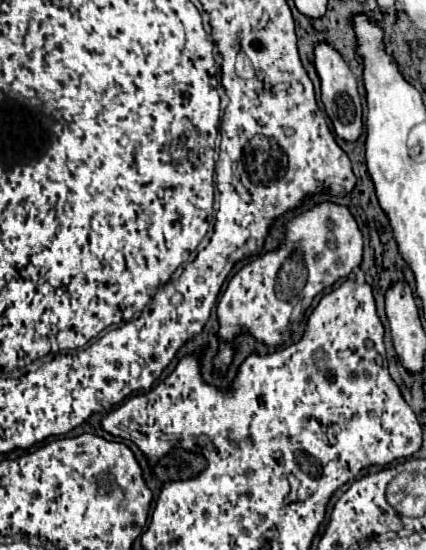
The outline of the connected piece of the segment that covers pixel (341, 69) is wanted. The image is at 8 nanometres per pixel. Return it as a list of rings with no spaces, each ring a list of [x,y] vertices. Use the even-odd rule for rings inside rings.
[[[318,43],[316,45],[316,49],[314,49],[314,67],[316,67],[320,83],[322,83],[322,103],[326,107],[328,117],[334,123],[336,135],[346,139],[346,141],[356,141],[362,133],[362,105],[360,105],[358,87],[356,87],[356,77],[352,75],[350,67],[340,57],[340,53],[328,43]]]

